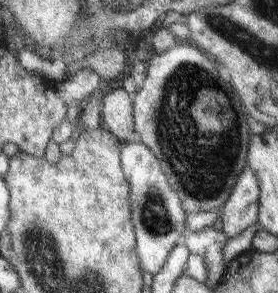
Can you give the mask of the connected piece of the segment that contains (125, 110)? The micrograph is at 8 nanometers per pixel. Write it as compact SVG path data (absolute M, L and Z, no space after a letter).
M123 88L111 90L102 98L102 124L121 142L127 141L133 131L134 101Z

